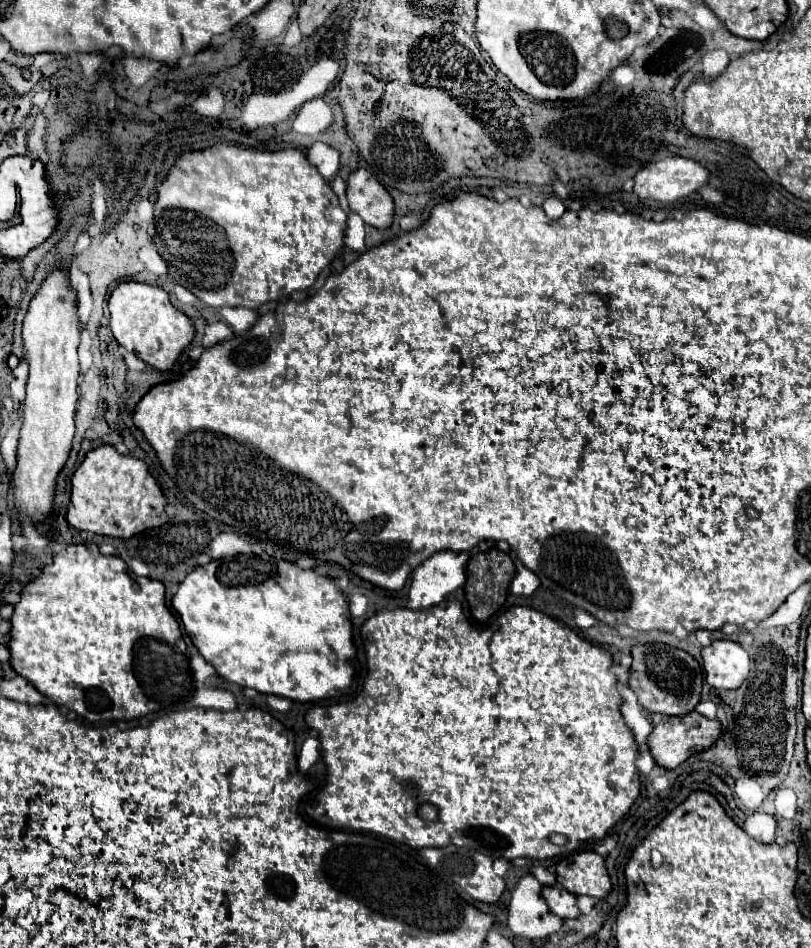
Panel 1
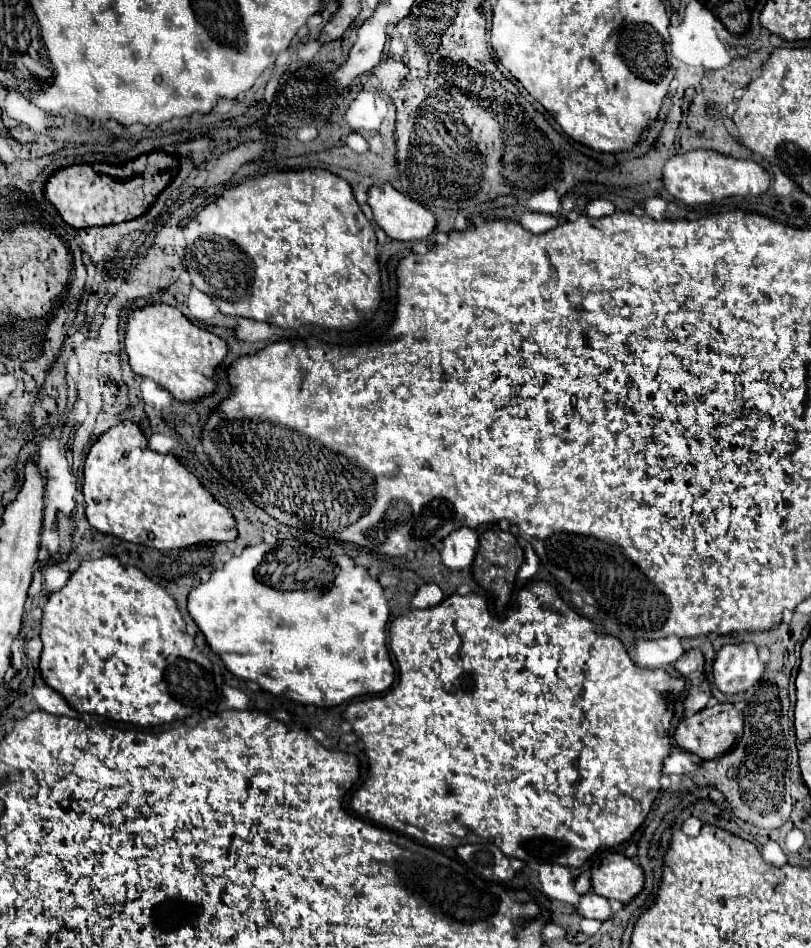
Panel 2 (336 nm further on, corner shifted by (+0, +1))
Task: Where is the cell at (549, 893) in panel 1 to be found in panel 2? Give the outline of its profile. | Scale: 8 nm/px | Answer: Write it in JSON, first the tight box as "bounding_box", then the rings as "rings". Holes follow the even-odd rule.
{"bounding_box":[577,891,613,921],"rings":[[[589,891],[587,895],[581,897],[581,901],[577,905],[577,911],[583,917],[599,919],[599,921],[607,921],[613,915],[613,909],[609,905],[609,899],[607,897],[601,897],[601,895],[593,893],[593,891]]]}

